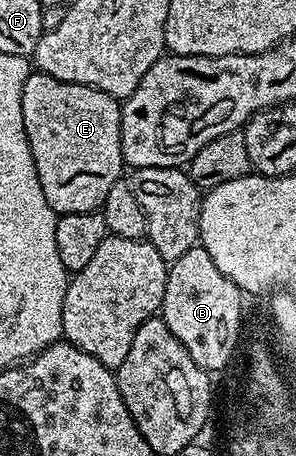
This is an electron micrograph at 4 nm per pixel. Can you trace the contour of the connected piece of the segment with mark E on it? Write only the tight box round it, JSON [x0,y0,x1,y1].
[22,71,126,215]

